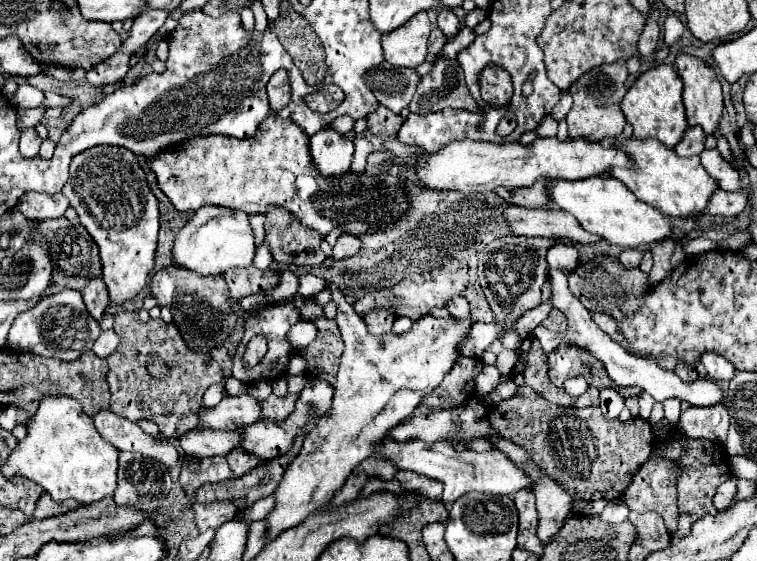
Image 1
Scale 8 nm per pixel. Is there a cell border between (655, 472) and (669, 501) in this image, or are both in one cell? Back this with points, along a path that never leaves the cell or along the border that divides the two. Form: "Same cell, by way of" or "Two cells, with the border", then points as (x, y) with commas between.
Same cell, by way of (657, 490)

